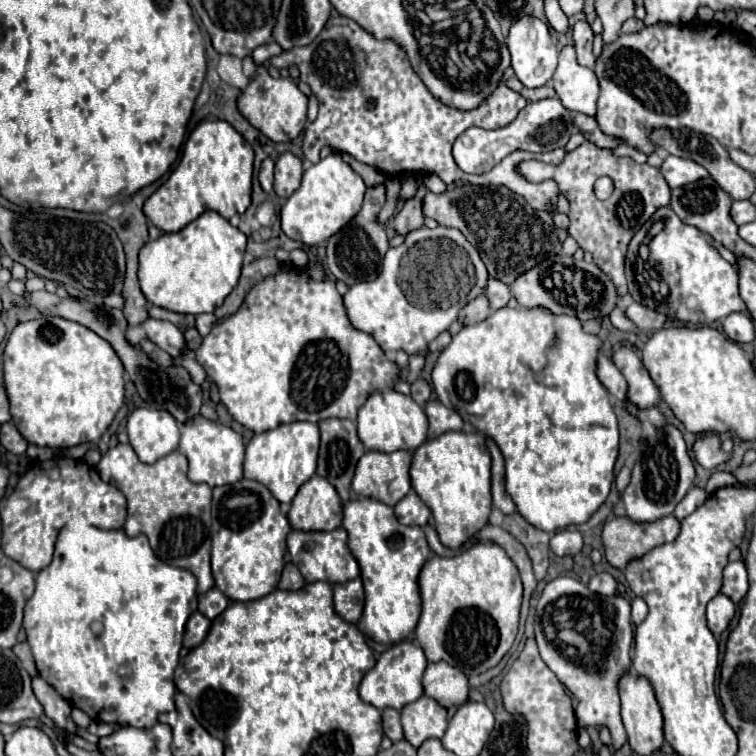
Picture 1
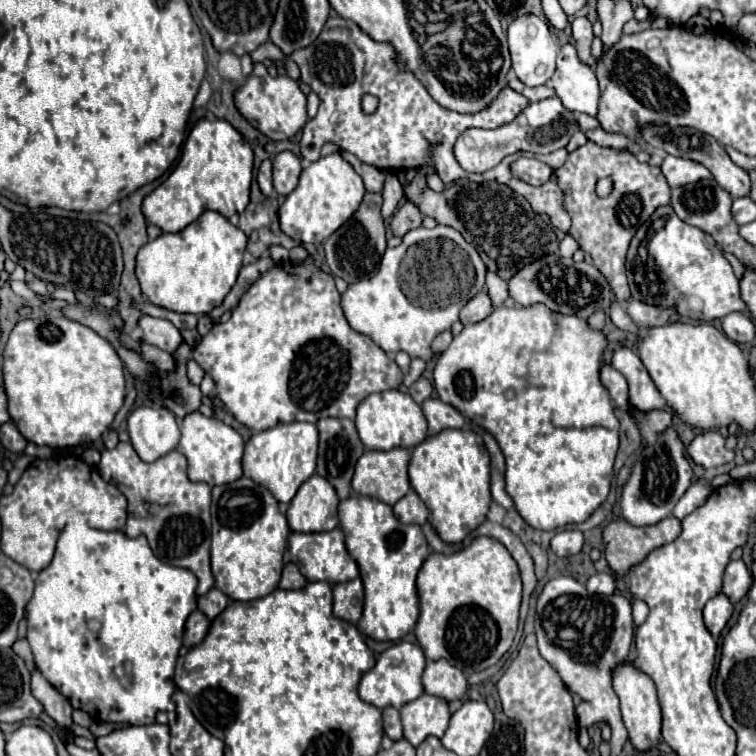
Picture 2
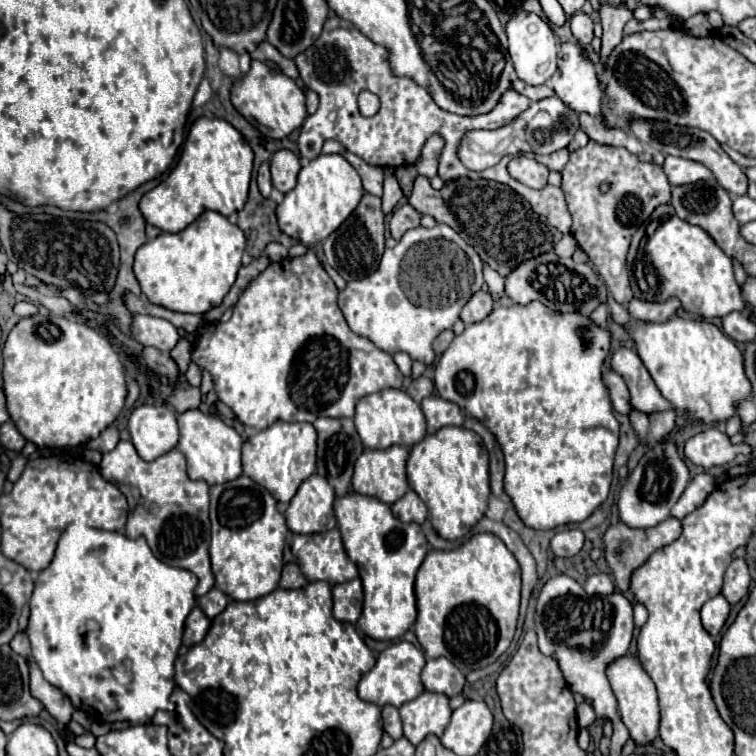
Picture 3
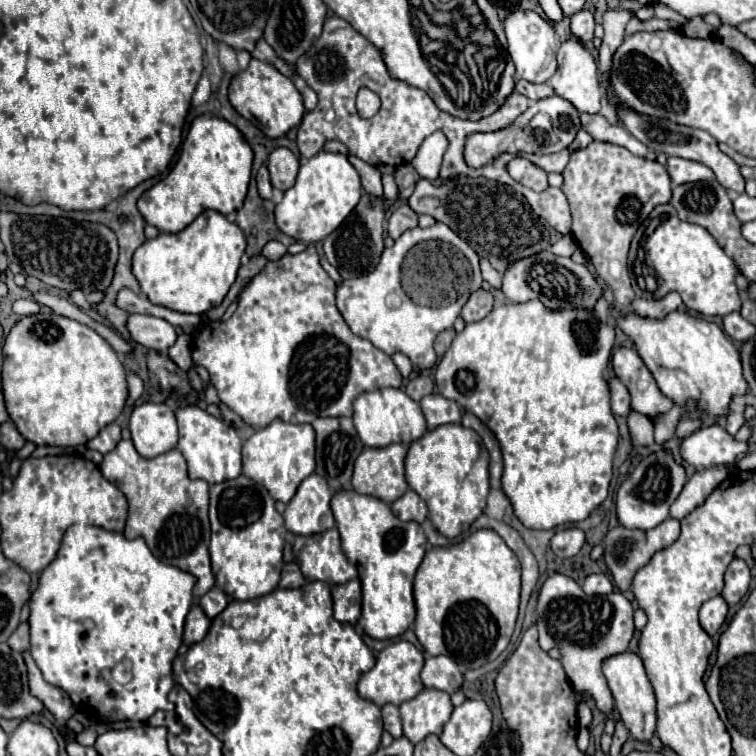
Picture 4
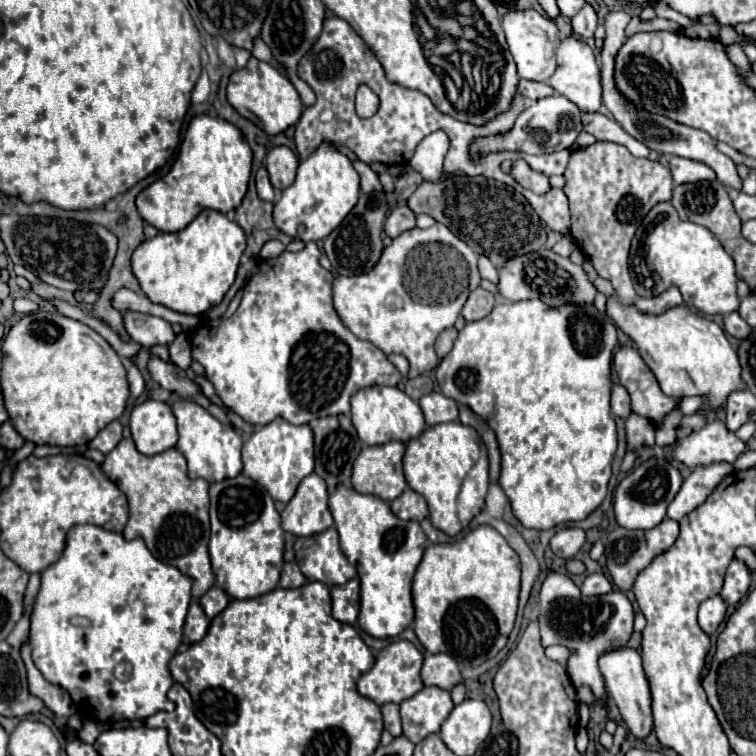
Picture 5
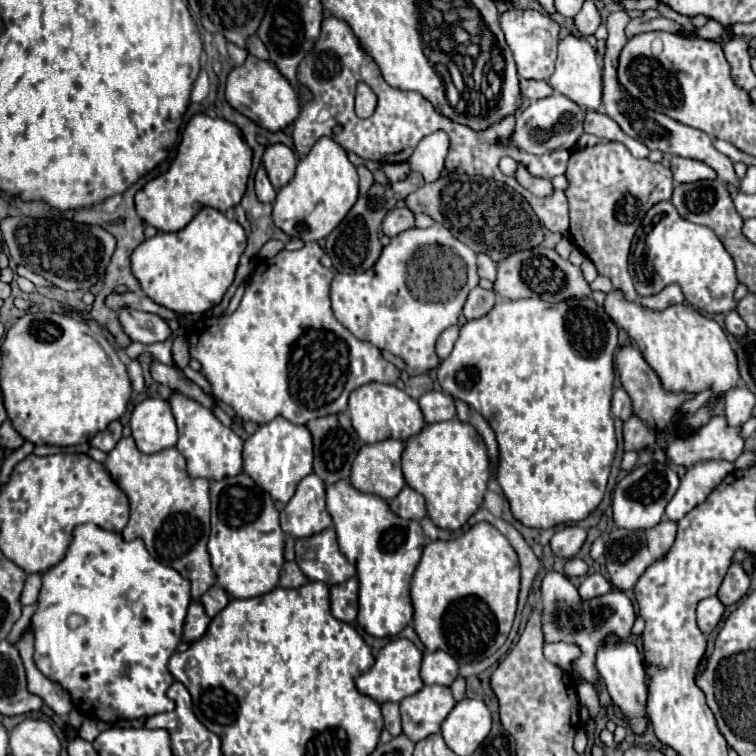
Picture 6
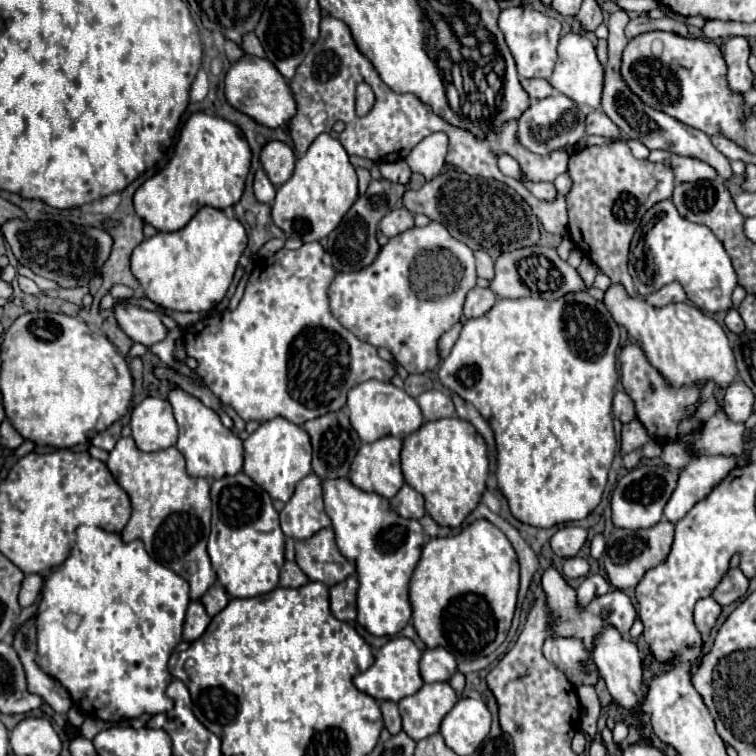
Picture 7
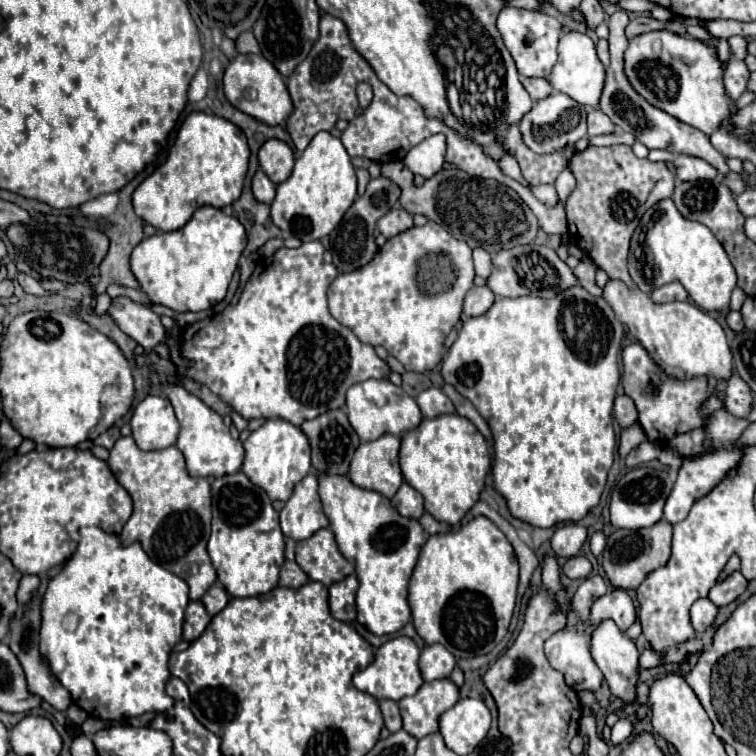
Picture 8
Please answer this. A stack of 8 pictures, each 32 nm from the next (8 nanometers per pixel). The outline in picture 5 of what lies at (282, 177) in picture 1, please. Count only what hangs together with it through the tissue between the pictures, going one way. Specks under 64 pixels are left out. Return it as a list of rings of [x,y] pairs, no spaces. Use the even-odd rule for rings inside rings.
[[[286,146],[272,148],[266,156],[266,168],[270,174],[272,186],[278,190],[292,186],[294,178],[296,178],[298,164],[300,164],[300,160],[296,158],[296,154],[290,148],[286,148]]]

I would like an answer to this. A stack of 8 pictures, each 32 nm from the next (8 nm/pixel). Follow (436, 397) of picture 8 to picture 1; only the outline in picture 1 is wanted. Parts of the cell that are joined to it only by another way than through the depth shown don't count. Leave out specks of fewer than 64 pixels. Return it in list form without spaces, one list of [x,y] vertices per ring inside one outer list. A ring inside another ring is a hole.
[[[432,400],[424,406],[428,422],[430,422],[430,430],[428,430],[428,438],[434,440],[436,436],[442,436],[444,432],[458,432],[462,430],[464,422],[462,418],[452,410],[442,406],[438,400]]]

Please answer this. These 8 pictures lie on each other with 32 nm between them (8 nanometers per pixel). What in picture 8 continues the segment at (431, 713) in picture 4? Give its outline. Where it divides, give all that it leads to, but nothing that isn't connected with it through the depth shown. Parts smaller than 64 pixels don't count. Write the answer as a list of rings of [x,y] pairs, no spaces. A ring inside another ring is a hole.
[[[448,678],[424,682],[416,694],[406,696],[398,702],[404,730],[416,740],[438,732],[440,716],[450,710],[458,702],[458,698],[460,692]]]

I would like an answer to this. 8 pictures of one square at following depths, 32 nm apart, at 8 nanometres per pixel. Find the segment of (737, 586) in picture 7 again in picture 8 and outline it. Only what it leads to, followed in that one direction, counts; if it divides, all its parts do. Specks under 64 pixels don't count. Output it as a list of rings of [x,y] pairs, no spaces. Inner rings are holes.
[[[736,570],[736,572],[732,572],[724,582],[716,584],[716,586],[712,588],[712,592],[708,594],[708,598],[710,598],[714,604],[718,604],[718,606],[726,606],[726,604],[734,602],[740,594],[744,594],[746,586],[748,586],[748,580],[742,576],[740,570]]]

